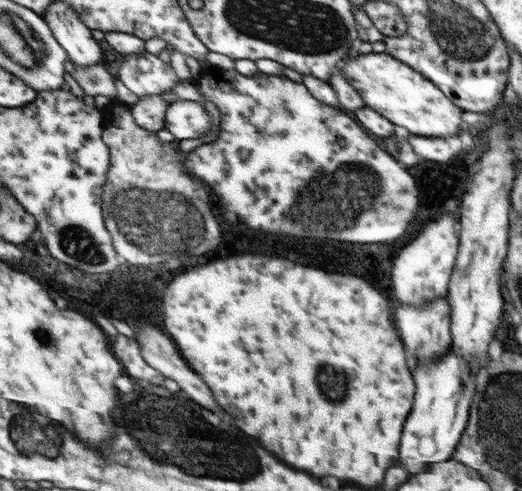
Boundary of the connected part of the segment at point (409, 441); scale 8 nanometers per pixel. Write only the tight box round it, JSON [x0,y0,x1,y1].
[400,348,476,474]

